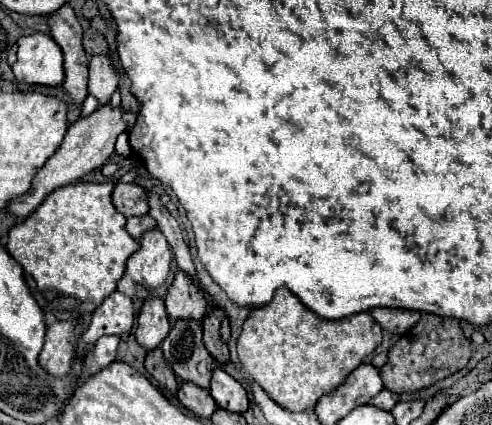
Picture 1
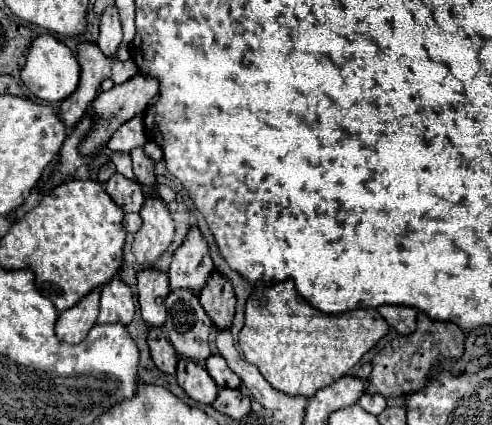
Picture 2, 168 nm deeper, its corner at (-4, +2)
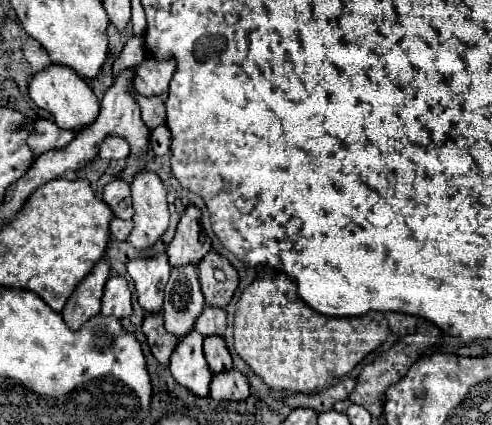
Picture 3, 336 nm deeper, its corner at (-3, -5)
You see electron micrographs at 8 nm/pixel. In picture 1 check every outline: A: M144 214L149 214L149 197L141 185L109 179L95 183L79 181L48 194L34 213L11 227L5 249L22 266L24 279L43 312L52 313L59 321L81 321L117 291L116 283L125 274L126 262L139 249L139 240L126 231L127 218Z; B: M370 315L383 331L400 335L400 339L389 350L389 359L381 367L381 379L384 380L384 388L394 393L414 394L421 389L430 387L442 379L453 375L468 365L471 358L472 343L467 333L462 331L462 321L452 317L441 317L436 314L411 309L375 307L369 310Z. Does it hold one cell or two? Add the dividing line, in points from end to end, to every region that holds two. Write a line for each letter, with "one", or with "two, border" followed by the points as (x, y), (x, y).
A: two, border (115, 182), (111, 190), (111, 201), (126, 218)
B: two, border (421, 312), (417, 322), (401, 336)

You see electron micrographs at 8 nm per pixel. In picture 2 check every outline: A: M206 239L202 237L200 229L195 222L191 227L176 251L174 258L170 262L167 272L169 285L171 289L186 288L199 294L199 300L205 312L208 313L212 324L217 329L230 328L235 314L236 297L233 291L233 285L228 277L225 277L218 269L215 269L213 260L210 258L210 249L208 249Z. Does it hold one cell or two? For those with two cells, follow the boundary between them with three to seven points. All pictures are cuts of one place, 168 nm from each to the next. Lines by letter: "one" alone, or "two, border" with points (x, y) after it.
A: two, border (214, 268), (209, 273), (199, 293)

